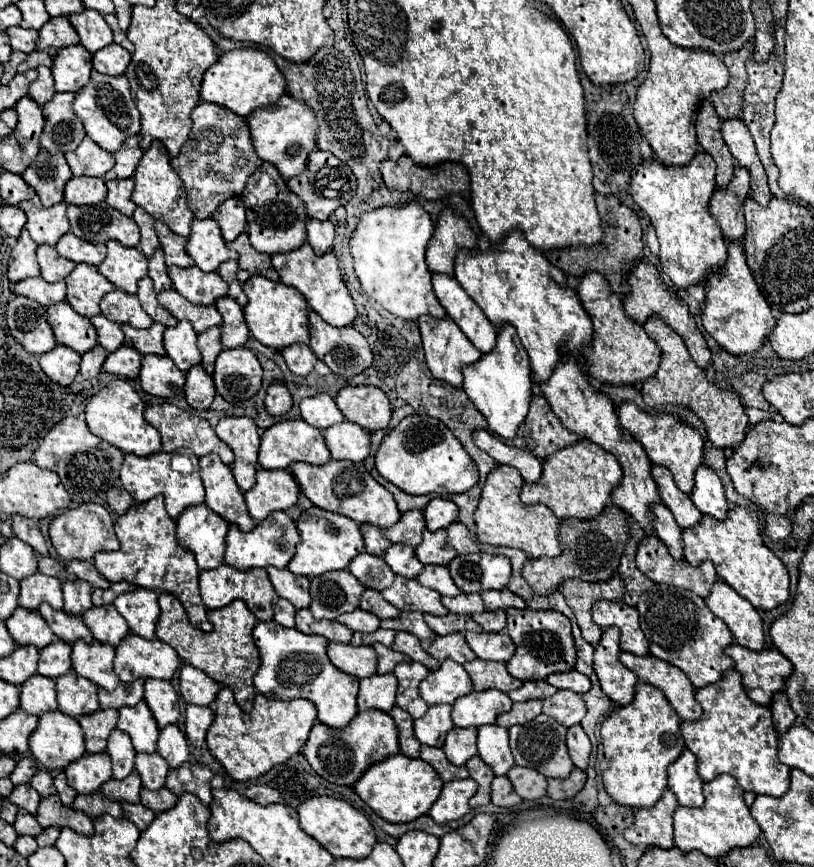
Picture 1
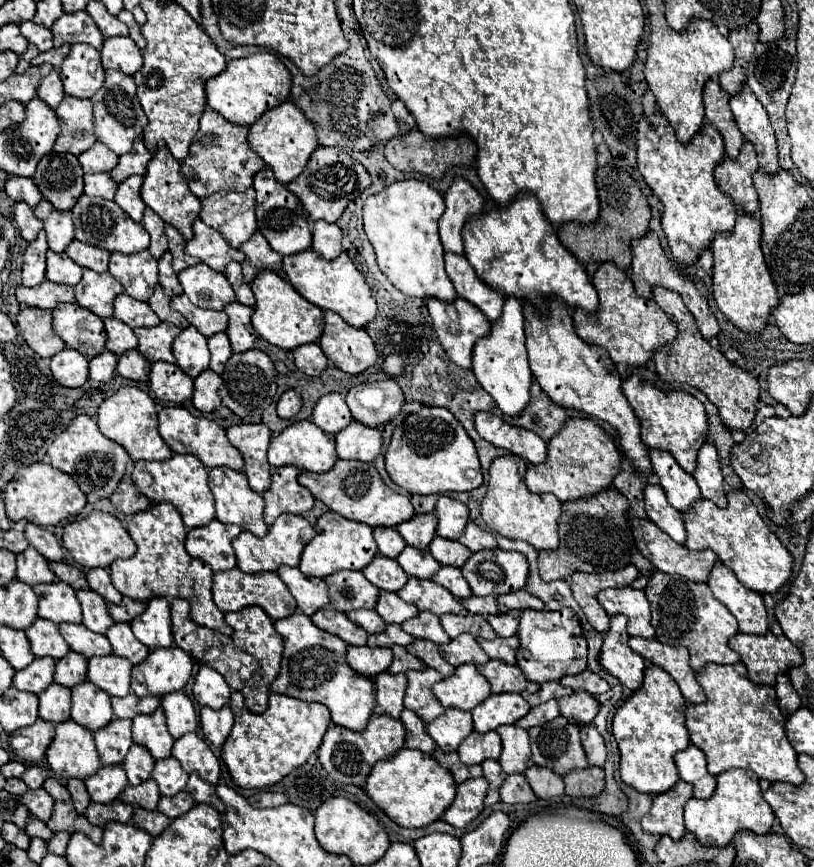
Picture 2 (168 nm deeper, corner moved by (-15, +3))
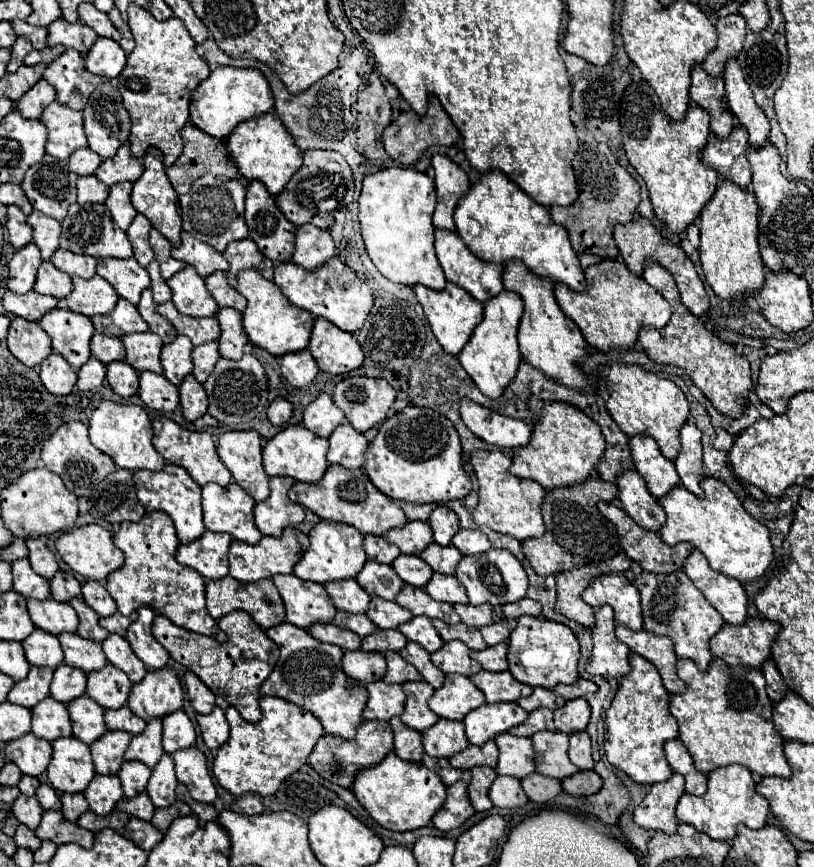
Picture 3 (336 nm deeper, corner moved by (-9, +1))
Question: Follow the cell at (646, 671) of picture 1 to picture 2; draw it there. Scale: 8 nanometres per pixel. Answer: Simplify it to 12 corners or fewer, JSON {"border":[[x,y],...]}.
{"border":[[631,637],[629,647],[667,671],[687,703],[705,693],[683,647]]}

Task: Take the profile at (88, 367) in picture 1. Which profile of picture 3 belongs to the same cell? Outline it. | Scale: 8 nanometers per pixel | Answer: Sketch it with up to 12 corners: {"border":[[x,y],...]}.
{"border":[[89,359],[79,369],[77,389],[103,385],[107,365]]}

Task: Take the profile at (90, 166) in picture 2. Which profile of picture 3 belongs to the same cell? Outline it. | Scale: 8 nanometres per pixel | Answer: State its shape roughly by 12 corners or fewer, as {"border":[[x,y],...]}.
{"border":[[77,149],[69,169],[77,175],[93,175],[101,157],[91,149]]}

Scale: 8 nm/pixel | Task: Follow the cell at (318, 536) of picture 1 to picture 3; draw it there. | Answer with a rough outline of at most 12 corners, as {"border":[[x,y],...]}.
{"border":[[321,521],[293,571],[303,581],[353,579],[363,535]]}

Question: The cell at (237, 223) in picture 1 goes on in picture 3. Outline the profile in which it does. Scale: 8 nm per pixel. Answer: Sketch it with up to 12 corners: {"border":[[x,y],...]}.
{"border":[[201,175],[183,231],[219,253],[247,237],[245,185]]}

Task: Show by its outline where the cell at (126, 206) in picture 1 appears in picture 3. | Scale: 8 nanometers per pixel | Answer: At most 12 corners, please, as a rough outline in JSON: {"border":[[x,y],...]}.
{"border":[[117,183],[105,201],[113,221],[127,231],[137,211],[131,183]]}

